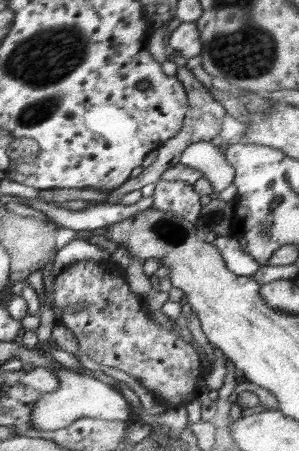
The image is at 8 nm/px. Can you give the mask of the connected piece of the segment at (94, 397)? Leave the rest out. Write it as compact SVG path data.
M44 352L44 356L52 358L54 369L51 372L57 374L60 384L55 392L39 396L39 400L35 402L35 406L31 410L32 426L41 433L60 431L81 417L118 420L118 422L126 422L126 420L131 418L131 408L123 394L118 389L115 389L115 386L105 384L105 382L95 380L95 378L89 376L71 372L71 370L63 367L47 352Z

